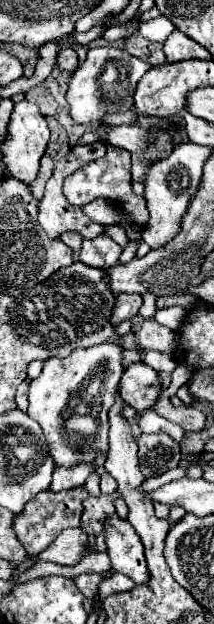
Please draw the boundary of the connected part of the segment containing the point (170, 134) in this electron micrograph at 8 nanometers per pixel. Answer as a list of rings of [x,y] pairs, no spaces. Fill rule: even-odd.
[[[111,127],[101,133],[101,141],[127,149],[133,157],[133,191],[143,195],[143,177],[158,161],[167,158],[173,149],[173,141],[179,137],[177,129],[153,129],[145,131],[141,127]]]

